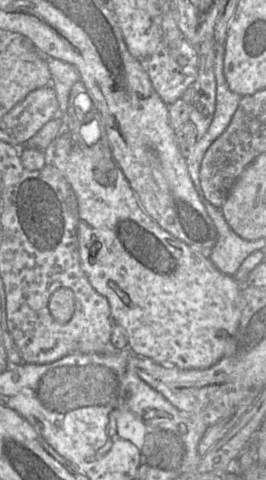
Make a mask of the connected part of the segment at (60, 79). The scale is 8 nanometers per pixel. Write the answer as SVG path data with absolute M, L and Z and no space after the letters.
M42 53L41 55L50 70L50 85L56 92L59 105L58 115L64 116L68 107L70 90L74 83L81 81L79 72L72 64L58 60L46 53Z

